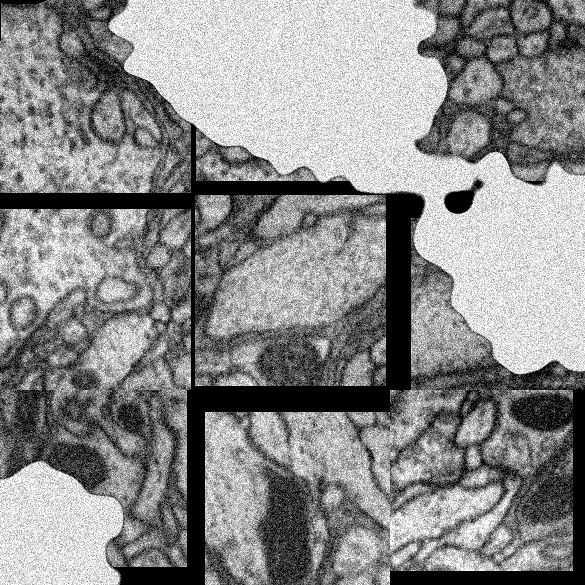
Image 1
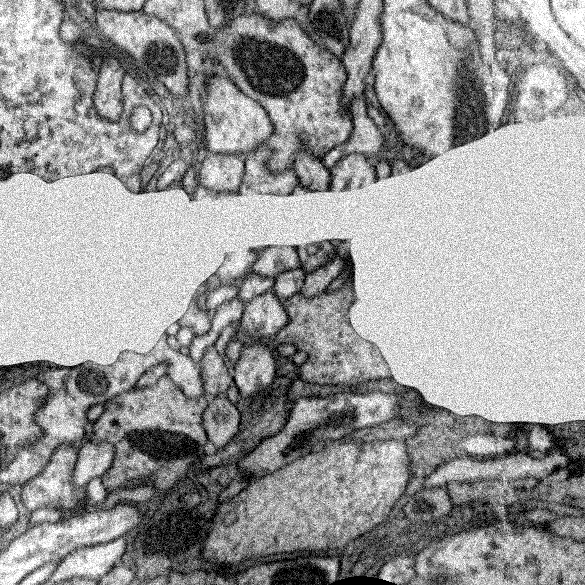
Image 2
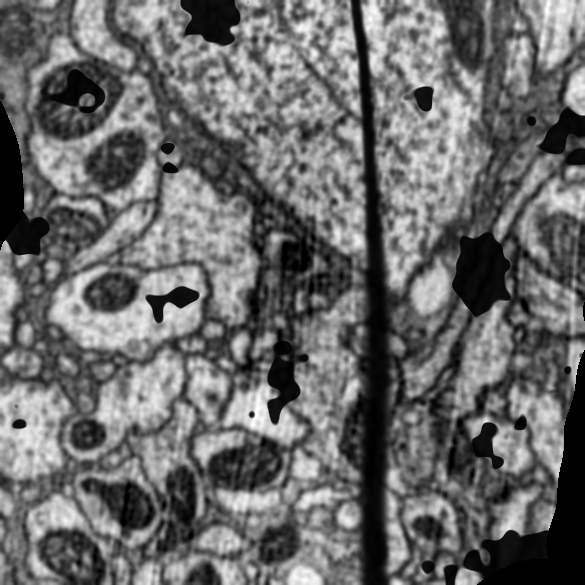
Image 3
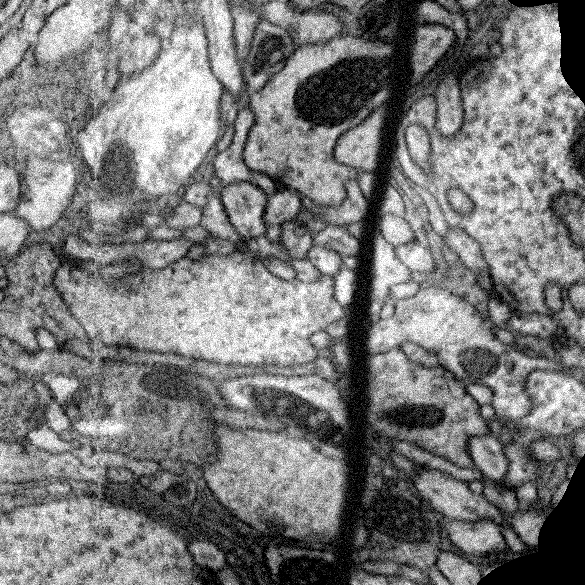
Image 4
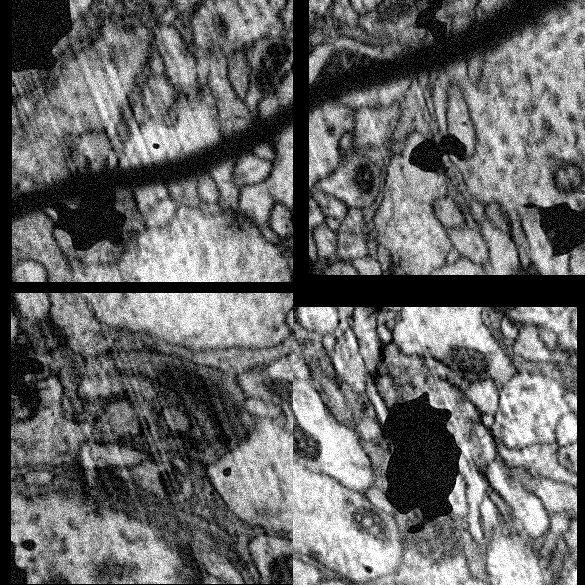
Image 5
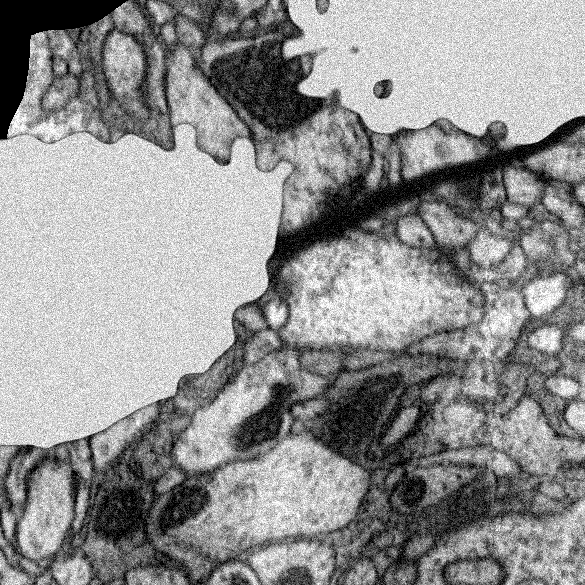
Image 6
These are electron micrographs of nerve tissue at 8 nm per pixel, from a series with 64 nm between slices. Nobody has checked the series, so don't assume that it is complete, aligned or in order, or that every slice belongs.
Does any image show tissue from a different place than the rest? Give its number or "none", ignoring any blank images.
3

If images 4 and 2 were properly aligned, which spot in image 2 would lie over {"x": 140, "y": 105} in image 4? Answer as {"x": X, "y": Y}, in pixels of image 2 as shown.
{"x": 448, "y": 66}

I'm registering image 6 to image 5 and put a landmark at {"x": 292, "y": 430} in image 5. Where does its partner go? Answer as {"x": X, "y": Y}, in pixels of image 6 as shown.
{"x": 288, "y": 430}

